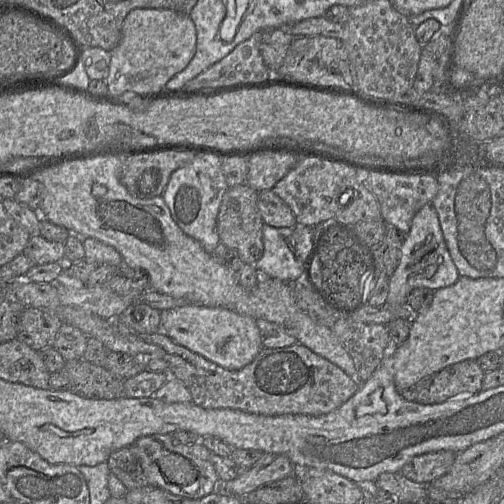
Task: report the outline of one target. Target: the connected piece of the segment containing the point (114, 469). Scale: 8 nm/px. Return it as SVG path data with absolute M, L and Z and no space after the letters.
M121 448L111 453L107 464L110 472L126 486L127 490L149 486L138 458L130 448Z

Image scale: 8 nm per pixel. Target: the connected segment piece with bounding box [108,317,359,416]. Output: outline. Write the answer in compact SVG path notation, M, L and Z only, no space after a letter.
M119 317L108 321L112 321L118 334L138 348L139 355L164 360L170 376L180 380L189 390L192 402L205 409L230 408L268 416L320 416L339 408L359 389L355 377L300 343L284 348L263 347L249 364L232 371L175 343L162 331L142 334L123 324Z

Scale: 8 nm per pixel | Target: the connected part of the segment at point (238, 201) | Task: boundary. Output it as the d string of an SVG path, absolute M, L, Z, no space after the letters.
M246 183L229 187L220 204L217 217L217 233L220 241L233 250L236 250L242 261L255 265L263 255L262 228L264 222L257 207L259 192Z

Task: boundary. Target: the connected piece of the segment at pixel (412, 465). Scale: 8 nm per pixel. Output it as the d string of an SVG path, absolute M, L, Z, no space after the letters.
M444 450L418 455L409 460L400 473L413 482L430 484L448 472L456 455Z

